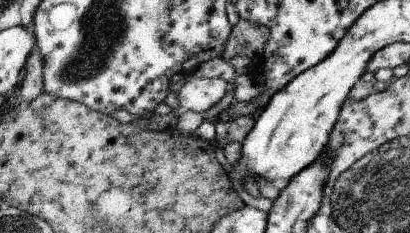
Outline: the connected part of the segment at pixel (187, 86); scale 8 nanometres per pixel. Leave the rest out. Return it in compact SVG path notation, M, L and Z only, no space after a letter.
M192 76L175 87L183 111L207 112L215 106L230 88L222 78L199 79Z

